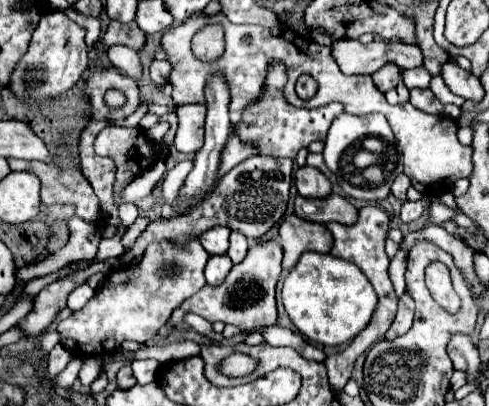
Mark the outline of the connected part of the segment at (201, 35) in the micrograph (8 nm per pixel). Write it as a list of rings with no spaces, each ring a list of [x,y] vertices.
[[[208,23],[192,37],[192,53],[200,61],[216,61],[224,52],[224,29],[220,23]]]

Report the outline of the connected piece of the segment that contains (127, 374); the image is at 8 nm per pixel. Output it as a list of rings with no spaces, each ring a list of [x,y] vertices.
[[[122,367],[120,371],[118,371],[118,387],[120,389],[130,389],[130,387],[134,387],[136,385],[136,379],[134,379],[134,375],[132,375],[132,369],[130,367]]]

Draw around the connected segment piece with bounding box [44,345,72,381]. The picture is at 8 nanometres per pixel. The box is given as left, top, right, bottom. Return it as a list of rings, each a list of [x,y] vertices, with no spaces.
[[[56,345],[48,355],[48,375],[44,379],[52,381],[70,363],[70,359],[72,359],[72,355],[62,345]]]

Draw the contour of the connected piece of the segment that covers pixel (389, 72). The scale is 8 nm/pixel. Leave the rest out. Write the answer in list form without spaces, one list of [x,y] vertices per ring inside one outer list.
[[[382,67],[376,75],[372,75],[372,81],[382,93],[386,93],[388,89],[394,89],[398,85],[400,71],[396,67]]]

